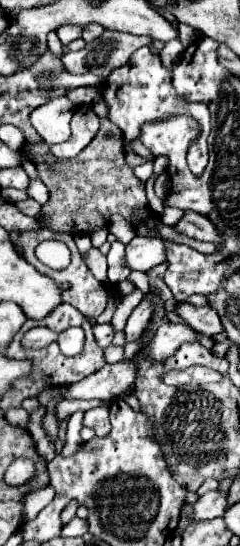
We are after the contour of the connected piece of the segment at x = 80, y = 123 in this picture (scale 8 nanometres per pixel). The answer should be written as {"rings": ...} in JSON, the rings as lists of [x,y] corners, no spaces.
{"rings":[[[90,105],[76,107],[74,117],[72,117],[72,135],[70,135],[70,139],[60,143],[60,145],[50,145],[50,153],[56,155],[58,159],[78,157],[78,153],[94,139],[94,135],[98,133],[98,127],[100,127],[100,119],[92,111]]]}

